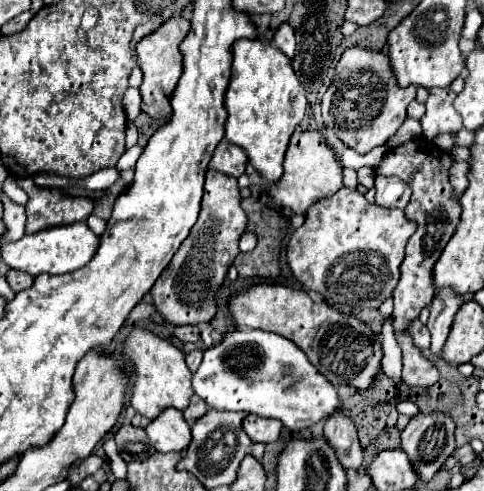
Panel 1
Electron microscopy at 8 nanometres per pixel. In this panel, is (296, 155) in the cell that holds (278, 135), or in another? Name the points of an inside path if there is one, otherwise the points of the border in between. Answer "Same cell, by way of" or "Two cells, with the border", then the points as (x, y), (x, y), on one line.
Two cells, with the border (270, 185), (274, 185), (274, 183), (279, 182), (281, 176), (283, 176), (284, 157), (291, 136), (293, 135), (293, 132), (297, 128), (299, 128)

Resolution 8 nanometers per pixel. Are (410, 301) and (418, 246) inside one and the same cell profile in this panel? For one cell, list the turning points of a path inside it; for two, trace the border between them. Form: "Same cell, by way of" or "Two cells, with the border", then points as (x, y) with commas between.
Same cell, by way of (407, 289)

